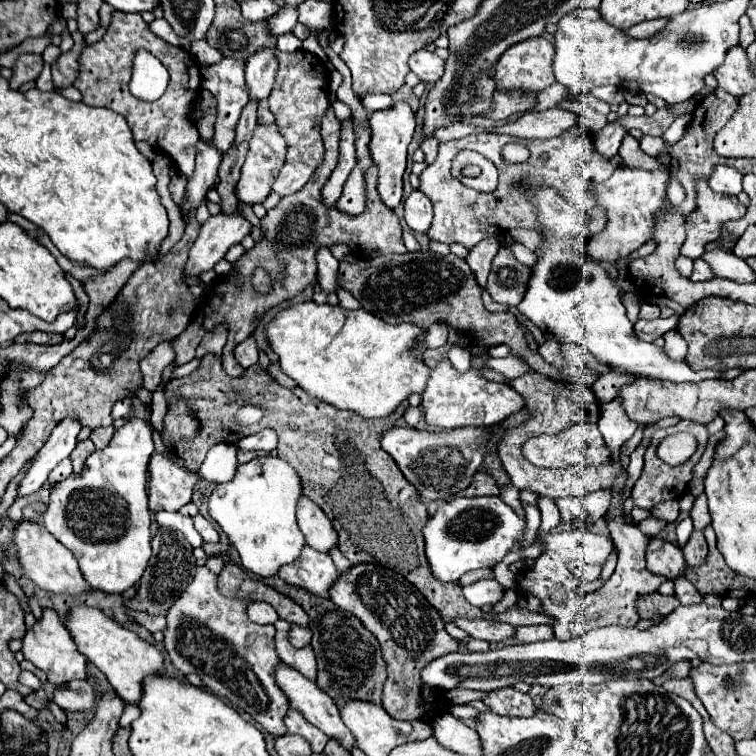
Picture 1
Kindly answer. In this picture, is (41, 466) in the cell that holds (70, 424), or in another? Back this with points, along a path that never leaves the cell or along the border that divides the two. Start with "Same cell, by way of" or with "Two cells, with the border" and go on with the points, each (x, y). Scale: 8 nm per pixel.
Same cell, by way of (51, 444)

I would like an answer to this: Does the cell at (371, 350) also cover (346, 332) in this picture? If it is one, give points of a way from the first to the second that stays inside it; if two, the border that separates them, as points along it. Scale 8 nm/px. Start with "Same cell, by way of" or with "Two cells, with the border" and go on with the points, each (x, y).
Same cell, by way of (358, 345)

